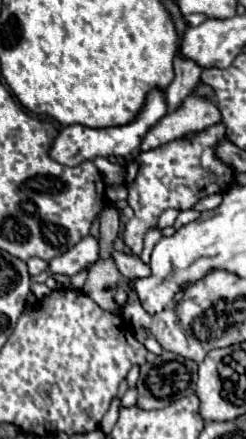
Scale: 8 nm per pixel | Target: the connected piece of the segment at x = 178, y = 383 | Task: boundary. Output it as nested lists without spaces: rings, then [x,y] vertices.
[[[164,351],[162,355],[154,357],[154,361],[146,361],[144,365],[140,365],[140,377],[136,381],[136,389],[138,389],[136,405],[146,411],[162,409],[186,395],[192,395],[196,391],[196,367],[198,365],[194,361],[184,359],[170,351]]]

